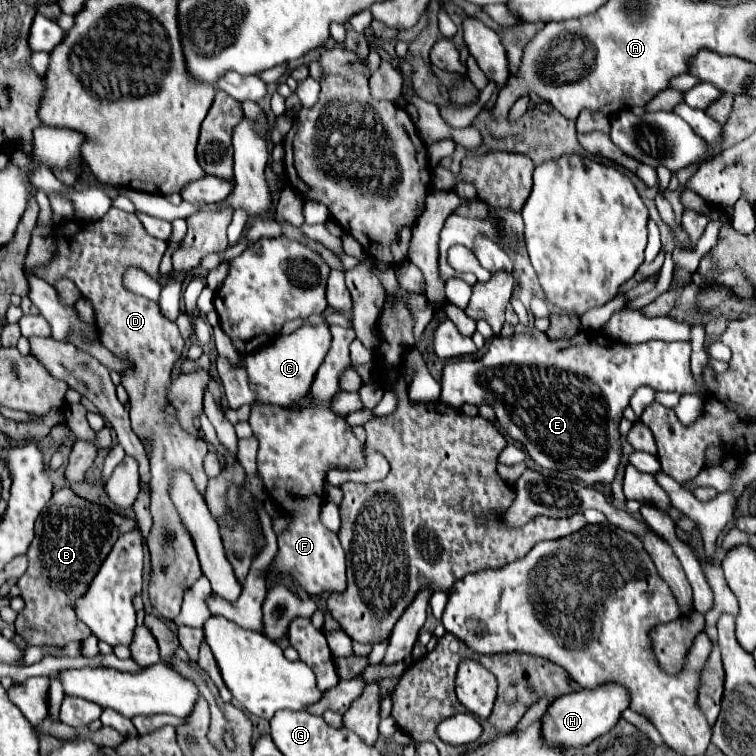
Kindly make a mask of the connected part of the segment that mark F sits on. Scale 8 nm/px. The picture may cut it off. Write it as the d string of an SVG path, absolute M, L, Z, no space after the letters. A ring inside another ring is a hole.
M332 325L332 347L320 365L316 379L312 383L312 395L316 399L316 407L290 411L282 407L272 407L264 403L252 405L250 425L254 435L260 441L258 449L258 471L264 479L268 495L276 501L276 505L290 513L294 519L290 529L278 535L278 553L272 561L270 571L288 573L300 581L300 585L310 593L332 593L344 591L346 587L346 559L340 547L338 535L328 531L320 523L320 505L326 499L322 491L322 483L326 471L332 467L360 469L364 465L362 443L352 435L352 427L344 421L344 417L332 413L328 403L332 395L340 391L338 375L350 365L350 343L356 339L352 327Z

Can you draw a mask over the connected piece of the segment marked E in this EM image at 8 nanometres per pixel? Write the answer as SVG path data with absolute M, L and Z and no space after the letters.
M534 331L534 335L514 335L514 337L496 337L492 343L490 343L490 349L478 357L478 359L460 359L460 361L450 361L444 365L442 369L442 393L440 393L440 401L450 405L450 407L456 407L460 409L464 403L476 403L476 405L486 405L490 403L502 429L516 441L520 441L528 455L542 467L542 469L552 469L552 471L564 471L564 473L570 473L574 475L576 479L592 485L592 483L612 483L614 477L616 477L616 471L618 471L618 465L620 465L620 459L622 459L622 443L620 443L620 419L622 419L622 411L624 407L628 405L630 397L634 395L636 387L652 387L656 391L676 391L680 395L698 395L704 399L704 391L698 387L698 381L690 369L690 345L688 343L666 343L666 341L646 341L646 343L640 343L640 345L630 345L630 343L620 343L620 341L614 341L612 337L600 333L600 331L580 331L576 337L572 339L558 339L558 341L552 341L548 339L544 333L540 331Z

